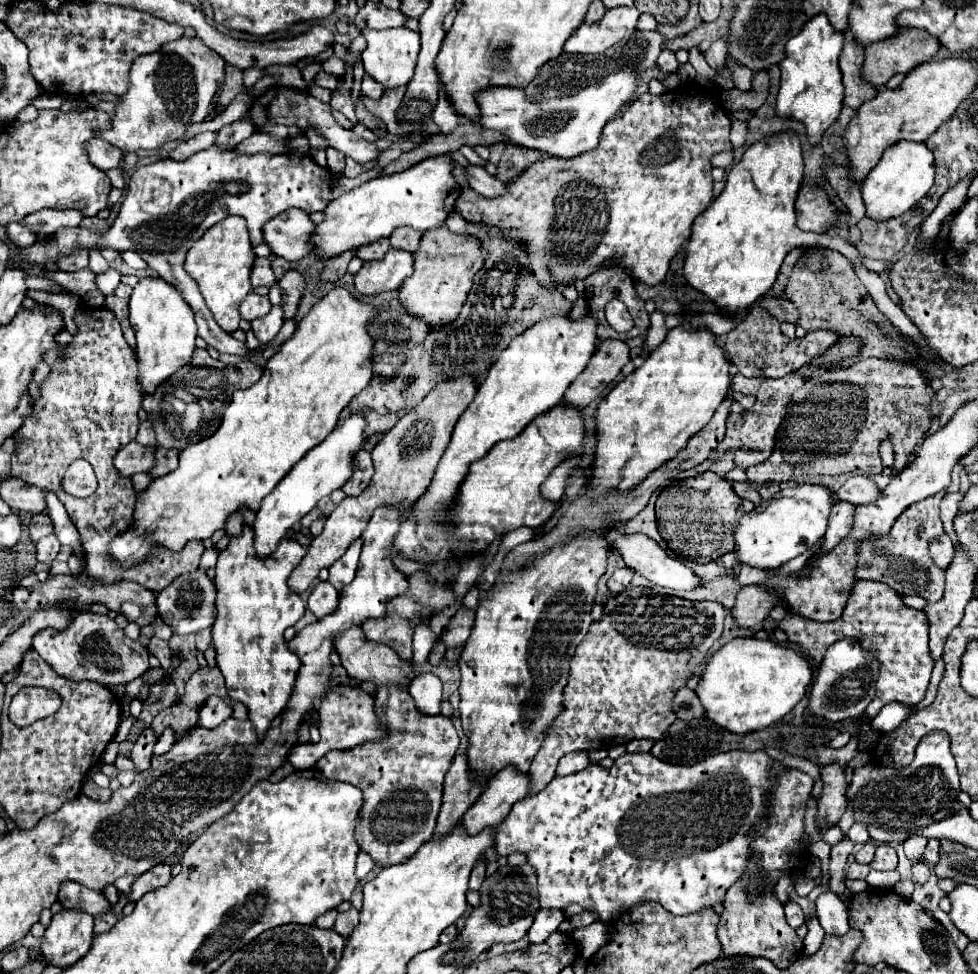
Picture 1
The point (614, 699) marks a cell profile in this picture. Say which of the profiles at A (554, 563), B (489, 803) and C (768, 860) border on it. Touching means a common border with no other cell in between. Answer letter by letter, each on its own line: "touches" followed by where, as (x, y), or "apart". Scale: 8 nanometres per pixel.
A: touches (562, 697)
B: touches (530, 782)
C: touches (543, 787)

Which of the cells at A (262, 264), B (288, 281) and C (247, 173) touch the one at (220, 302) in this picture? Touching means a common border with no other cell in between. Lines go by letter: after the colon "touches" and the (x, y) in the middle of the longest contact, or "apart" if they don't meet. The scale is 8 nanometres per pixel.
A: touches (250, 274)
B: apart
C: touches (194, 279)

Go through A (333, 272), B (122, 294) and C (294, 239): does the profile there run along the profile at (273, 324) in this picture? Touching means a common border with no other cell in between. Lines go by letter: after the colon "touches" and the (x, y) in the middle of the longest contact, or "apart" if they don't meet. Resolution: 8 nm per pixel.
A: apart
B: apart
C: apart

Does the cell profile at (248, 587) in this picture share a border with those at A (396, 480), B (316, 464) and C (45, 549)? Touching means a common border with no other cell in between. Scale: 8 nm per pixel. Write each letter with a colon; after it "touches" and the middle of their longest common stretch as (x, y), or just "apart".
A: touches (292, 571)
B: touches (254, 546)
C: apart

